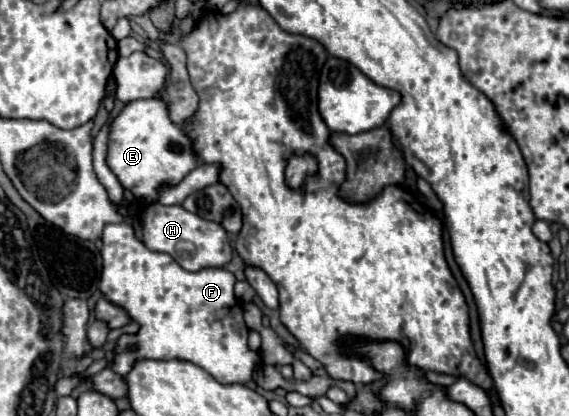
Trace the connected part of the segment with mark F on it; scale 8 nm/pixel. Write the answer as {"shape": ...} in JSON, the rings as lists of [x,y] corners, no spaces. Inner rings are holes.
{"shape":[[[109,123],[101,127],[99,135],[95,137],[95,145],[93,145],[93,167],[95,167],[95,175],[99,179],[99,183],[107,189],[111,203],[117,207],[117,211],[121,213],[123,221],[117,225],[107,225],[103,229],[103,249],[101,249],[101,257],[103,257],[103,277],[101,277],[101,291],[109,301],[115,301],[117,305],[123,305],[123,309],[127,309],[131,313],[131,319],[137,321],[141,325],[137,335],[123,335],[117,343],[117,355],[115,355],[115,363],[113,363],[113,371],[119,375],[129,373],[131,365],[137,359],[185,359],[191,361],[195,365],[199,365],[201,369],[205,369],[209,375],[213,375],[217,381],[223,383],[247,383],[253,377],[253,369],[259,361],[259,353],[251,351],[247,347],[247,325],[243,321],[243,311],[241,305],[237,303],[235,295],[233,295],[233,285],[235,285],[235,277],[233,273],[225,271],[225,269],[201,269],[201,271],[185,271],[183,267],[179,267],[175,263],[175,259],[167,253],[155,253],[151,249],[147,249],[137,237],[135,237],[135,229],[133,229],[133,219],[127,211],[127,207],[123,205],[123,187],[117,181],[117,177],[113,175],[113,171],[107,167],[105,163],[105,155],[107,155],[107,129]],[[127,345],[137,345],[137,351],[127,351]]]}

